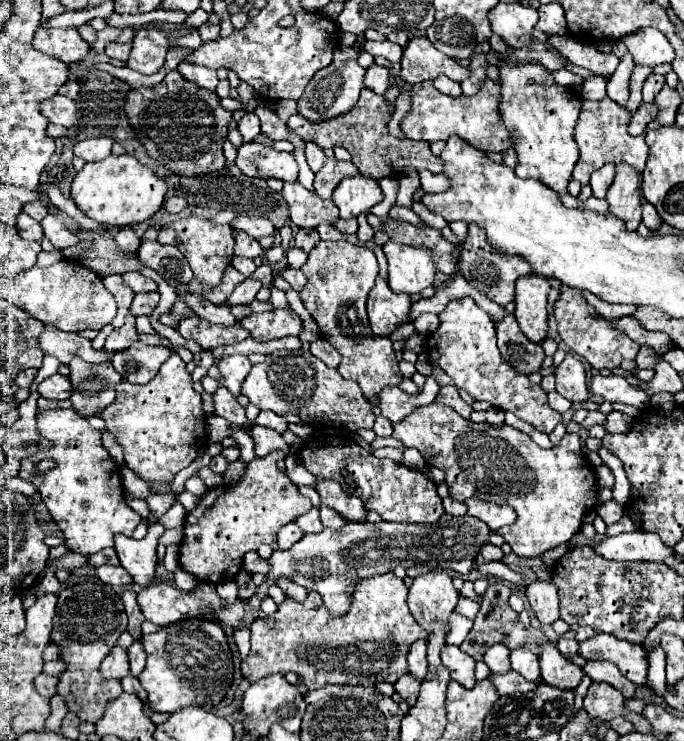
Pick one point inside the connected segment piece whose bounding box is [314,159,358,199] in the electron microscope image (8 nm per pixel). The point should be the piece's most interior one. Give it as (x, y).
(327, 179)

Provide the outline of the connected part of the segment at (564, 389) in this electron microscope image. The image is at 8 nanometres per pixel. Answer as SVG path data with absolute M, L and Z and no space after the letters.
M566 355L566 359L558 365L558 369L556 369L556 391L572 403L582 403L582 401L590 399L590 401L600 405L604 401L602 397L588 393L584 365L574 355Z

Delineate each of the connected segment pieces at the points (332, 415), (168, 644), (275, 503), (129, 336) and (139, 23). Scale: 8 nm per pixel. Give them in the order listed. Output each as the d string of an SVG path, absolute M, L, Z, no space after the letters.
M274 351L264 363L252 367L242 383L242 395L250 399L258 409L274 411L288 423L310 427L342 427L352 433L360 429L372 429L374 413L364 399L360 387L344 379L336 369L324 367L310 351Z
M188 619L188 623L174 623L172 627L162 627L158 633L144 635L142 645L146 651L146 667L138 675L138 681L148 693L148 705L152 711L174 713L188 705L218 705L226 697L234 679L234 663L220 625L204 623L202 619Z
M282 451L271 452L264 459L252 459L246 469L246 477L234 485L218 487L202 495L198 507L186 515L184 523L184 543L180 545L180 565L182 569L190 571L204 583L226 583L234 581L234 577L242 569L242 557L248 551L254 551L260 543L276 543L278 531L288 525L290 521L296 521L300 515L312 509L310 499L302 497L296 489L296 485L288 479L288 475L280 473L276 463L287 456Z
M134 315L126 317L126 323L120 329L114 329L108 339L104 349L110 353L118 353L118 351L126 351L134 341L138 339L138 333L134 329Z
M112 13L104 19L108 25L114 25L114 27L144 27L148 23L158 23L158 17L152 13L144 13L144 15L120 15L120 13Z

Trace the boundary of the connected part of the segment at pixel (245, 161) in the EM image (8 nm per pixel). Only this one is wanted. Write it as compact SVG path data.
M244 143L238 149L236 167L248 177L276 177L294 183L298 179L298 163L292 153L280 153L262 143Z

